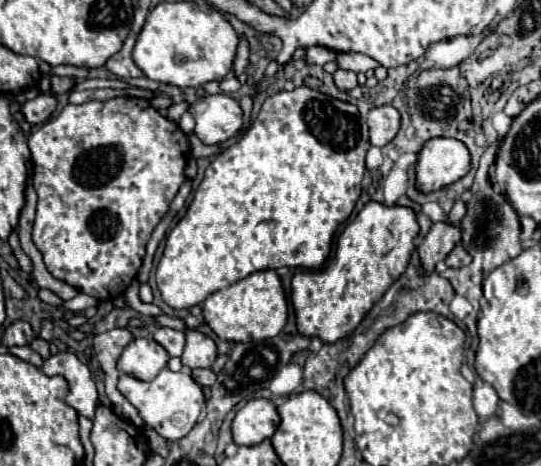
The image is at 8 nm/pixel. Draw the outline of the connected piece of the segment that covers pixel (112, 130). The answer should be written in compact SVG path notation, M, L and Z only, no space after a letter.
M113 97L109 101L87 101L83 105L67 105L63 107L63 111L47 121L43 127L39 127L37 131L31 133L31 137L27 139L27 147L31 151L31 161L33 161L33 187L37 193L37 217L33 223L33 241L37 245L37 249L43 253L43 261L45 267L49 269L49 273L61 281L67 281L69 285L73 285L77 291L87 293L99 301L109 301L115 299L119 295L125 293L125 289L129 287L129 283L135 279L141 261L145 257L145 245L155 229L155 225L161 221L161 217L167 213L169 203L173 201L175 193L179 191L181 183L185 181L185 165L189 159L189 141L187 135L167 117L159 115L157 109L151 107L151 103L147 99L139 99L139 97Z

